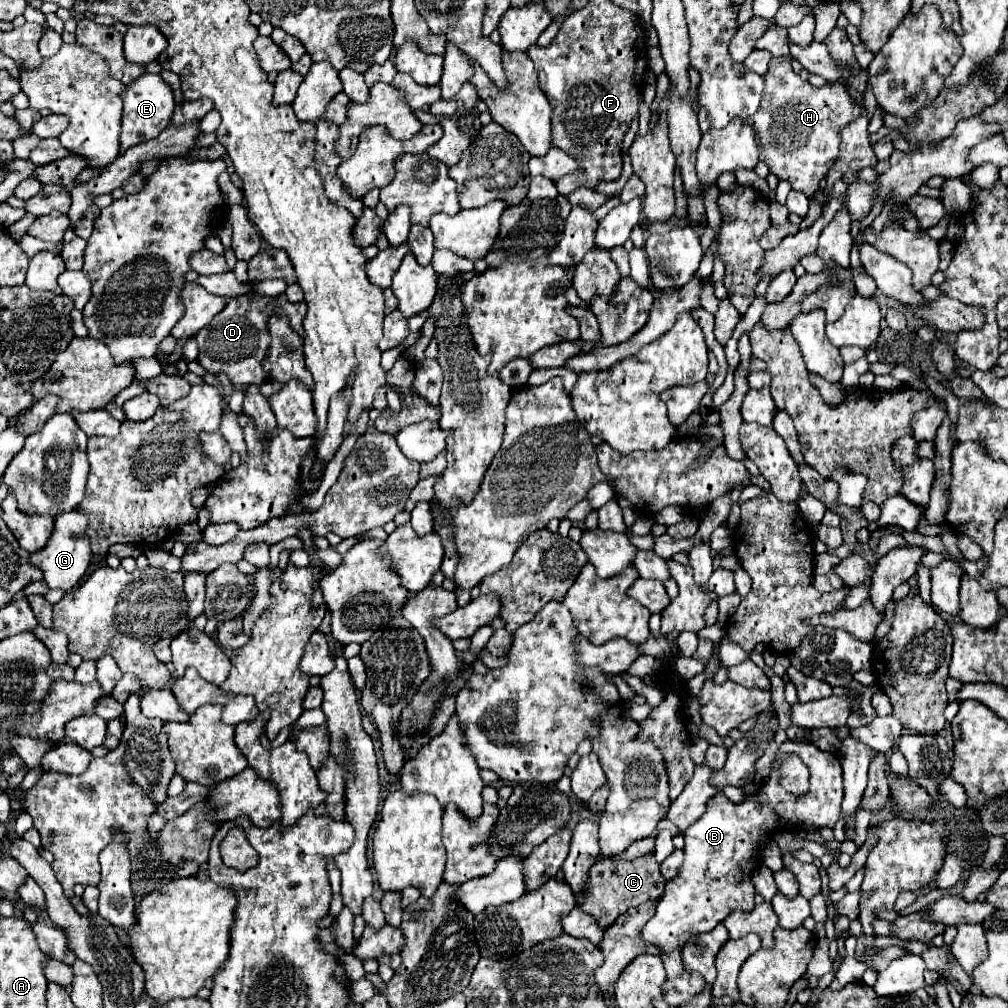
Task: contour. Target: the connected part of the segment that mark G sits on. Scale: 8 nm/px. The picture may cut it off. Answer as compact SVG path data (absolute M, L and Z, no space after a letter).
M70 511L70 513L64 513L60 517L56 517L54 521L54 533L52 533L52 539L48 541L48 545L30 555L30 563L34 567L40 567L42 573L44 573L44 583L48 585L48 589L60 589L64 593L68 593L70 589L74 589L78 585L78 581L82 579L82 575L86 573L88 565L90 565L90 547L88 547L88 539L72 539L72 533L74 535L82 535L84 529L86 529L86 523L88 523L88 517L80 511Z

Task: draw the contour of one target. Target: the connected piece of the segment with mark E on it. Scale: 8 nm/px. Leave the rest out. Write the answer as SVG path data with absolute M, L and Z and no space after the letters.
M144 73L136 83L126 85L126 89L120 93L124 111L122 111L122 133L120 133L120 147L128 149L134 147L136 143L144 143L148 139L154 139L164 131L170 121L172 121L172 111L174 111L174 97L172 89L160 75L154 73Z

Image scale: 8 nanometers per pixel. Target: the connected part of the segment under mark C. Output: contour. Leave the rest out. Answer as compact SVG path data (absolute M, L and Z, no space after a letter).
M644 855L634 861L598 861L590 869L590 883L584 891L584 907L600 925L610 927L618 915L626 913L628 907L638 907L650 899L658 899L664 893L666 879L660 875L660 865L654 855Z

